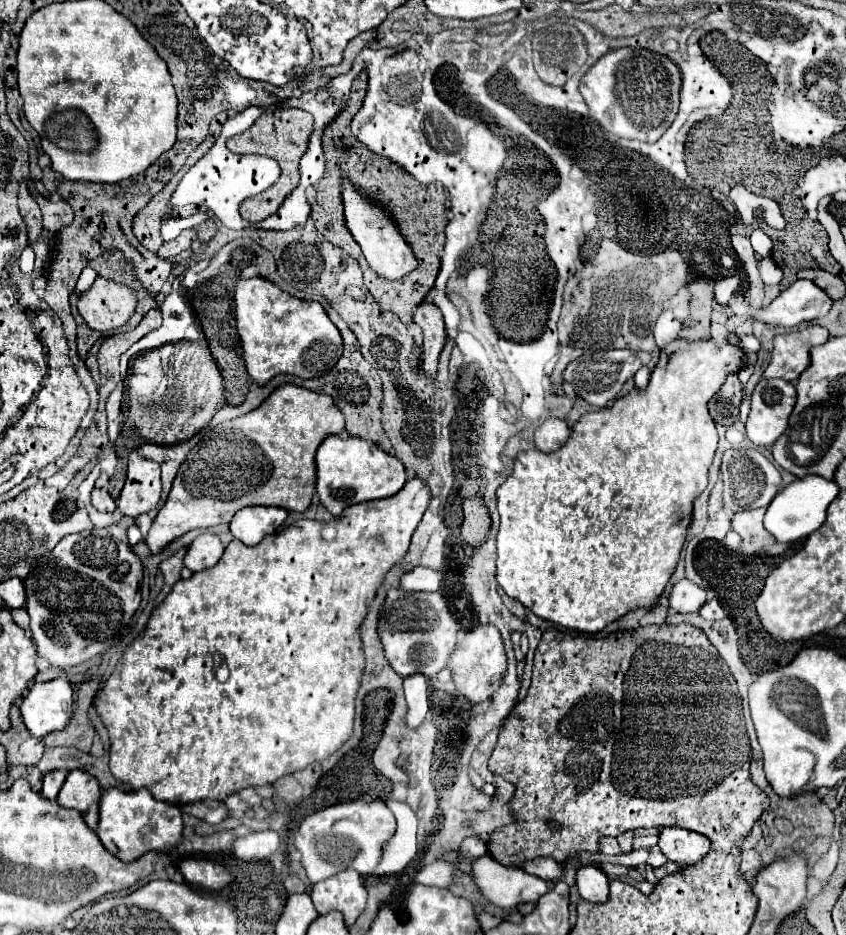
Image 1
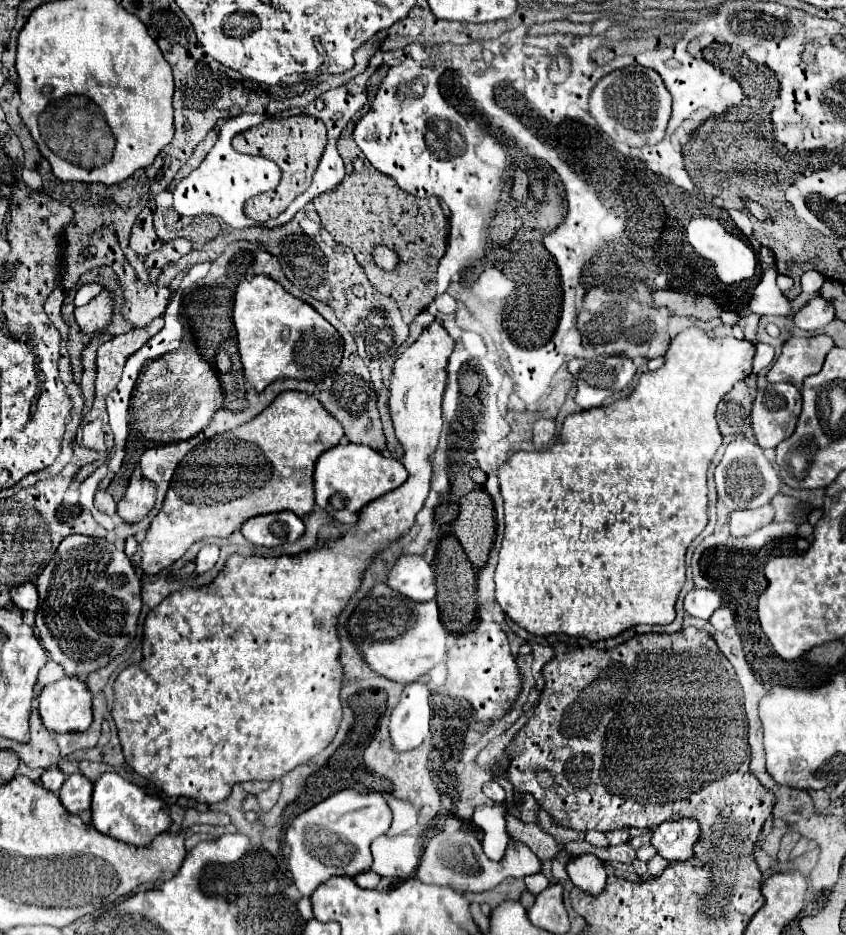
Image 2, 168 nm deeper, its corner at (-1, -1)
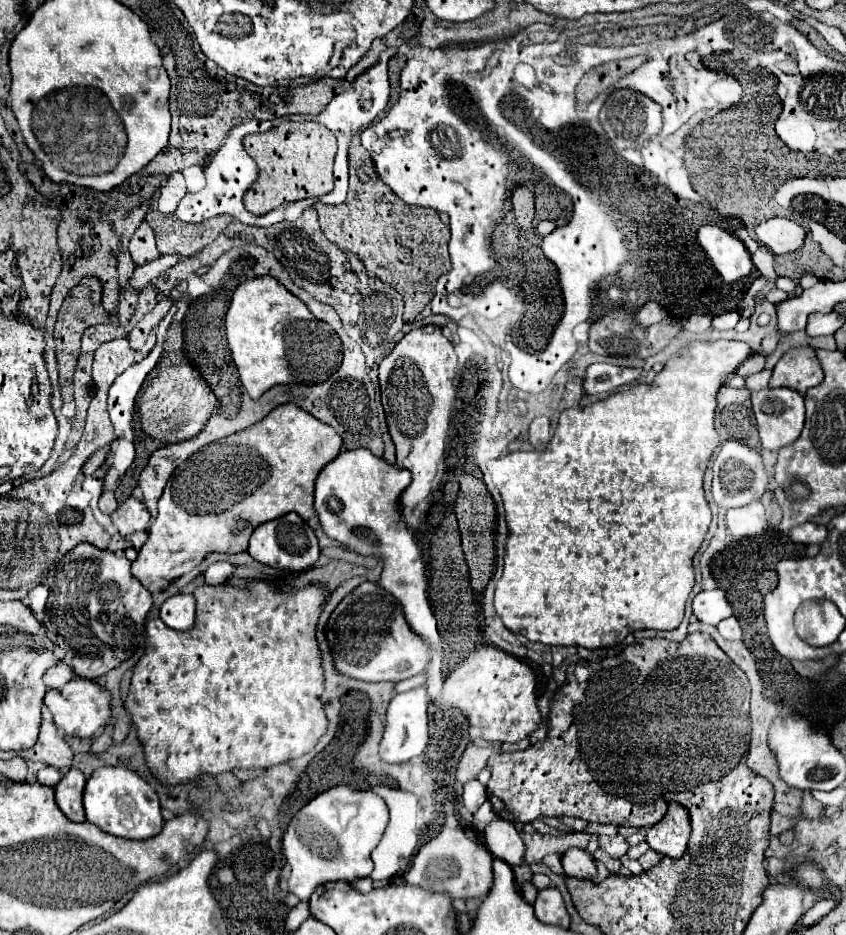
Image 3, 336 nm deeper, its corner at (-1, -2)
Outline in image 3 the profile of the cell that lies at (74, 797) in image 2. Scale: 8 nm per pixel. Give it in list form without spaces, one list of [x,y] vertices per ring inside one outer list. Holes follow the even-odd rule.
[[[70,768],[66,772],[66,776],[54,788],[54,792],[56,792],[56,804],[60,806],[60,810],[72,822],[84,822],[86,820],[86,816],[84,816],[84,804],[82,804],[84,784],[86,784],[84,774],[78,768]]]

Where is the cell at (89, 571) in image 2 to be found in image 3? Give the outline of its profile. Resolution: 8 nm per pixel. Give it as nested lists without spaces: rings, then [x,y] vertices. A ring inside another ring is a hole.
[[[78,544],[48,572],[46,584],[50,596],[42,624],[54,644],[62,650],[62,662],[68,664],[76,676],[104,676],[132,654],[134,640],[140,636],[152,606],[152,596],[130,574],[128,558],[94,548],[92,544]]]

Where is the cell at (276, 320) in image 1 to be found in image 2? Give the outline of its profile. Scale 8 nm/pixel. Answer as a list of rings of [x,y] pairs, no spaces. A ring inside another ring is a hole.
[[[256,275],[254,279],[242,281],[238,285],[232,321],[236,327],[236,339],[238,339],[240,361],[244,367],[244,377],[256,391],[264,391],[272,381],[282,379],[282,377],[304,379],[304,381],[322,381],[336,371],[336,367],[342,359],[344,341],[338,335],[338,331],[320,313],[316,313],[314,307],[310,307],[308,303],[300,301],[298,297],[286,293],[278,281],[274,281],[266,275]]]

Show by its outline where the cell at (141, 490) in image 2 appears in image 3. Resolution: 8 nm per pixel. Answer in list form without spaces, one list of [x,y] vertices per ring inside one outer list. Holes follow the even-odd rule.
[[[134,496],[124,500],[110,516],[122,538],[130,538],[134,532],[146,530],[146,524],[150,520],[150,512],[146,510],[144,502]]]

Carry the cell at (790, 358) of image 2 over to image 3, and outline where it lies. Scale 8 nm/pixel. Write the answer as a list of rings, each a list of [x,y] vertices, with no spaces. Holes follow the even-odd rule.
[[[798,346],[790,348],[774,366],[770,388],[788,386],[800,394],[804,394],[808,388],[818,386],[824,378],[820,360],[816,356],[816,350],[812,346]]]

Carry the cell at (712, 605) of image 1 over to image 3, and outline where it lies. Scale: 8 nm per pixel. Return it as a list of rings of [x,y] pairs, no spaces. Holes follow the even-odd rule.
[[[734,616],[722,620],[716,628],[718,628],[718,632],[720,632],[726,640],[738,640],[738,638],[742,638],[742,628],[740,628],[740,624],[738,624],[738,620],[736,620]]]

